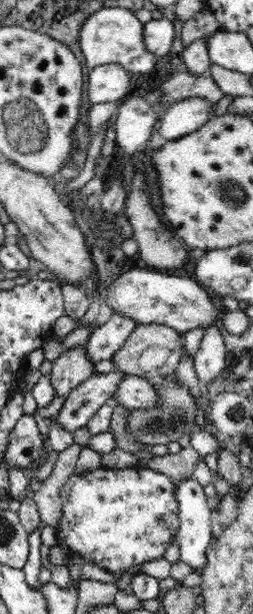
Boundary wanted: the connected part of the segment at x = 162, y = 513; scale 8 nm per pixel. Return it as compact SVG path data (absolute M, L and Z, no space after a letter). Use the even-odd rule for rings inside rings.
M143 467L131 469L103 469L87 475L75 475L67 479L61 489L61 519L57 525L55 539L71 561L73 557L85 557L113 575L125 575L131 567L143 565L153 559L165 557L171 541L177 539L181 517L177 505L177 483L165 473L157 473Z

